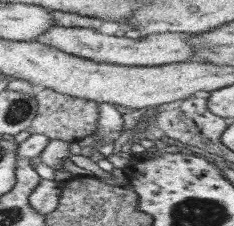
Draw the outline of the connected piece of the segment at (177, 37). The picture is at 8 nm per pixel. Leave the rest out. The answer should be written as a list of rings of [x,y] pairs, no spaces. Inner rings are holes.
[[[54,25],[48,32],[41,34],[33,41],[58,49],[69,55],[84,57],[100,63],[118,64],[121,66],[160,66],[193,61],[193,56],[197,49],[189,43],[190,39],[191,35],[186,33],[152,33],[139,39],[128,39],[128,37],[102,35],[96,30],[83,27],[60,27]]]

